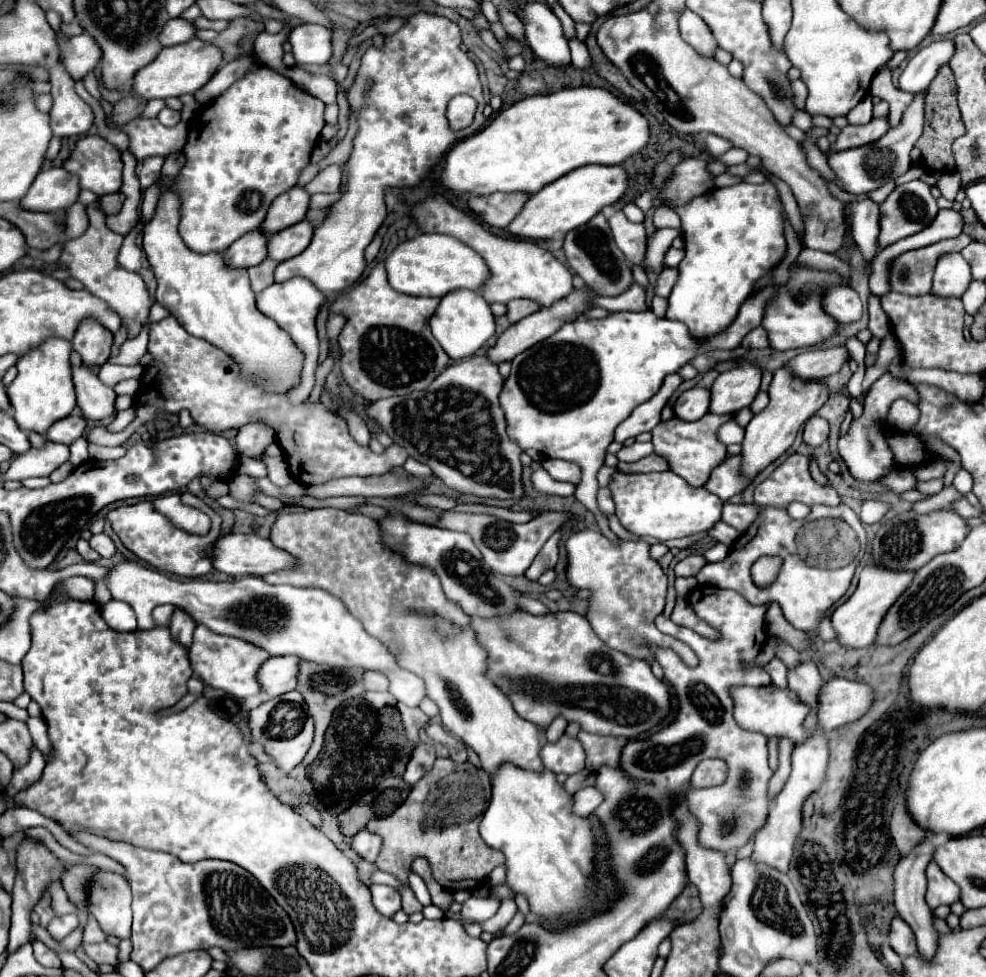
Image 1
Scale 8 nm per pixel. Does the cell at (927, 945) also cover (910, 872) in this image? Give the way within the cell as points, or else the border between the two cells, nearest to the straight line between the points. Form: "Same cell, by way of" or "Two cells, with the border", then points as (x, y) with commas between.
Same cell, by way of (915, 909)

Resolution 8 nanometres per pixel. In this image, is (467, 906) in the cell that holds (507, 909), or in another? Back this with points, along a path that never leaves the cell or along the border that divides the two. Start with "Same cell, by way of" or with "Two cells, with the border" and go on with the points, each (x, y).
Two cells, with the border (481, 924), (484, 921), (491, 919), (498, 912), (501, 902)

